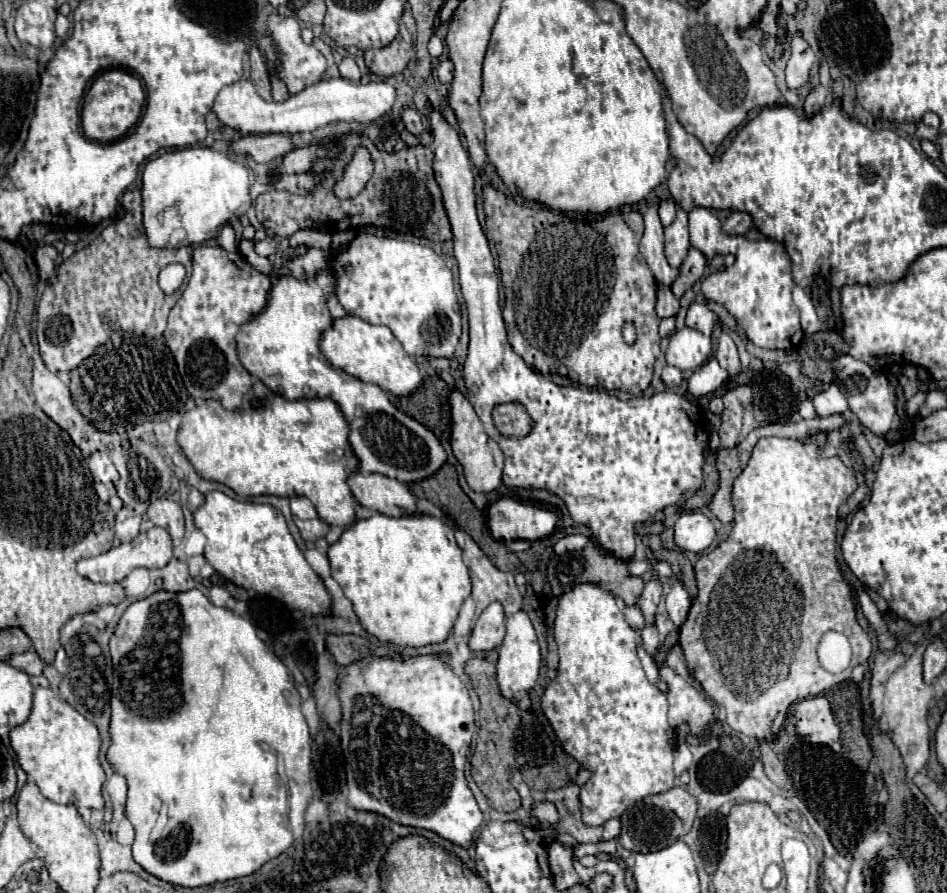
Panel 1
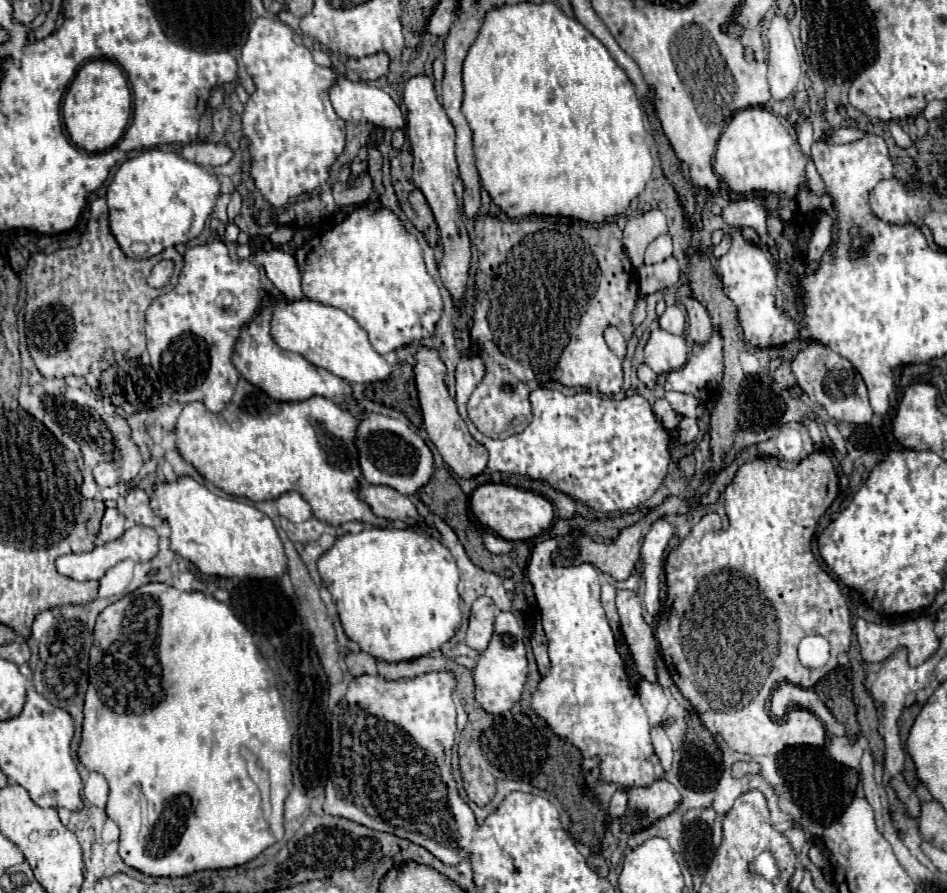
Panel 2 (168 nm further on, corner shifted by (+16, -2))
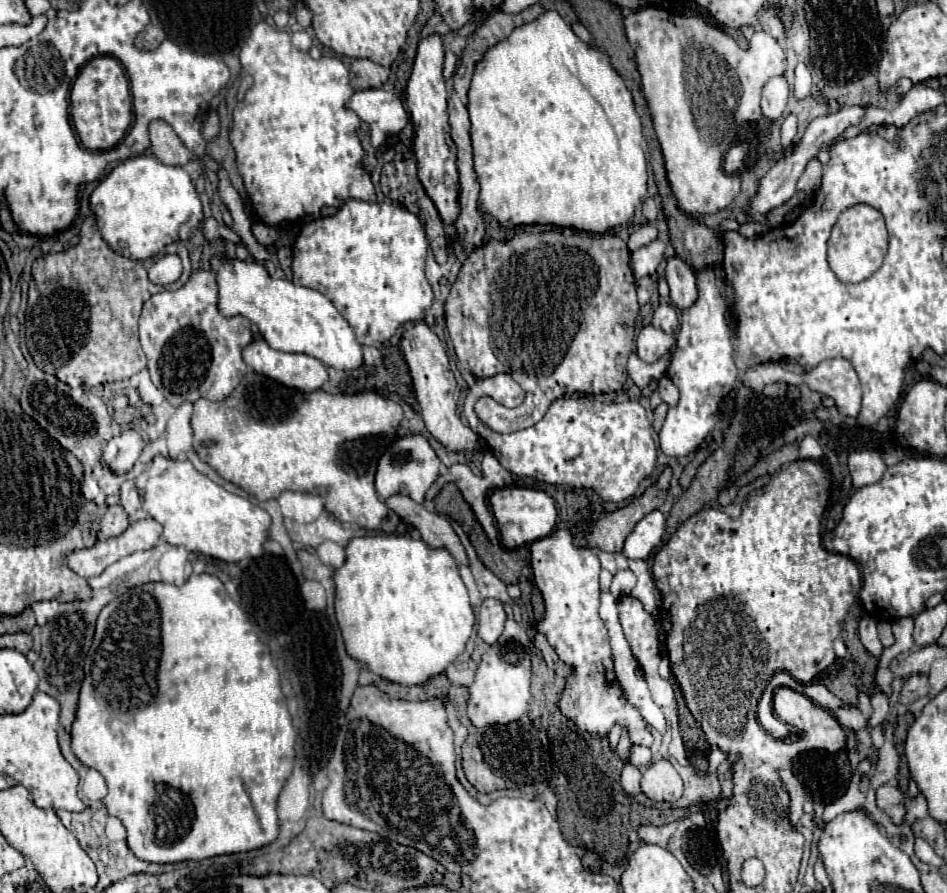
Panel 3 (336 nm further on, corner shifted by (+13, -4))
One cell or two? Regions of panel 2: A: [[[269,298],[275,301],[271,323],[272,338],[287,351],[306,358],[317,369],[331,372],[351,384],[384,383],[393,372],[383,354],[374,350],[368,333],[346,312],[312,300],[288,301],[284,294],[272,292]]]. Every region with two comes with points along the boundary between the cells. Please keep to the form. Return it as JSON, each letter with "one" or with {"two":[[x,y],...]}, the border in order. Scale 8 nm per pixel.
{"A":"one"}

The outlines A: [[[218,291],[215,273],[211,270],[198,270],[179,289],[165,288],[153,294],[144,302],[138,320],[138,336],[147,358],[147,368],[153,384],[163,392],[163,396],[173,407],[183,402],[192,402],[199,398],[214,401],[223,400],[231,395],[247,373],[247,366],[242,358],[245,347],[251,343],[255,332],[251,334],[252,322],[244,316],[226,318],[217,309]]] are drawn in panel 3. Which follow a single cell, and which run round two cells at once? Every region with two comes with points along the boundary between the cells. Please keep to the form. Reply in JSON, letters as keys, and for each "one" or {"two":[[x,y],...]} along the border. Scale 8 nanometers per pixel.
{"A":"one"}

